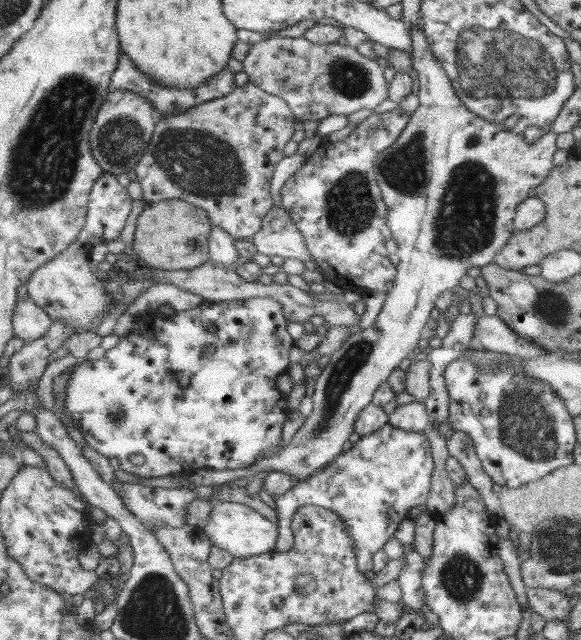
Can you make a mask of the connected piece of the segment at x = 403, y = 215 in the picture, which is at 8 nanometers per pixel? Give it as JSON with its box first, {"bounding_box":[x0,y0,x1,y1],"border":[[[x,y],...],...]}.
{"bounding_box":[186,28,558,486],"border":[[[413,28],[410,30],[411,37],[413,38],[413,50],[411,52],[414,68],[418,73],[420,91],[418,93],[420,98],[419,108],[411,114],[410,123],[408,127],[401,133],[401,136],[397,139],[397,142],[387,148],[379,154],[376,160],[375,169],[378,184],[383,192],[384,201],[388,210],[388,225],[389,229],[392,230],[392,236],[397,243],[398,251],[397,255],[400,258],[398,264],[398,272],[395,280],[393,290],[387,294],[386,301],[384,302],[383,309],[381,310],[378,318],[371,327],[361,329],[359,332],[349,336],[349,338],[343,343],[343,346],[331,354],[330,361],[327,366],[323,369],[321,376],[315,381],[314,393],[311,396],[313,398],[313,409],[311,415],[301,423],[301,426],[292,435],[289,443],[280,451],[277,451],[275,455],[270,457],[262,457],[259,461],[247,468],[235,468],[235,470],[213,470],[209,468],[199,468],[197,472],[186,476],[187,480],[192,482],[195,486],[218,486],[220,483],[225,483],[237,478],[250,479],[256,476],[259,472],[265,471],[267,473],[273,471],[281,471],[289,473],[293,478],[295,484],[304,480],[307,480],[310,476],[316,475],[317,471],[324,469],[331,464],[339,455],[343,452],[345,444],[351,440],[349,436],[356,432],[356,420],[359,418],[360,412],[364,410],[368,404],[373,402],[377,389],[383,384],[387,383],[389,377],[393,375],[393,372],[399,369],[401,366],[401,360],[403,358],[409,358],[411,352],[417,351],[419,346],[419,340],[422,337],[427,336],[426,326],[427,322],[431,320],[431,314],[433,310],[437,308],[436,301],[440,299],[441,295],[449,289],[459,287],[461,284],[461,278],[467,275],[467,270],[473,267],[481,268],[483,266],[489,266],[495,262],[497,254],[508,244],[508,241],[512,239],[513,234],[517,232],[515,230],[515,219],[520,204],[529,198],[529,190],[531,188],[536,189],[541,186],[552,174],[555,164],[553,164],[553,158],[555,158],[555,152],[557,152],[557,139],[558,134],[549,130],[542,133],[540,138],[535,143],[527,143],[527,140],[521,135],[521,132],[515,132],[512,130],[501,130],[499,125],[489,122],[484,118],[481,118],[477,113],[473,112],[472,109],[465,106],[464,101],[460,99],[460,96],[456,93],[456,89],[453,86],[452,80],[449,78],[444,66],[440,60],[436,59],[432,48],[430,47],[425,34],[423,34],[422,28]]]}

